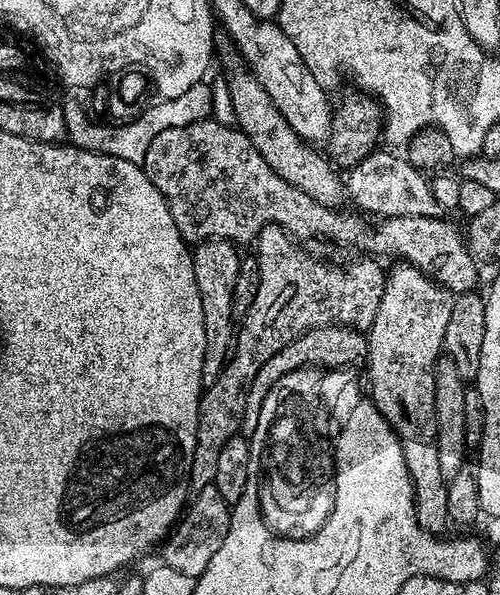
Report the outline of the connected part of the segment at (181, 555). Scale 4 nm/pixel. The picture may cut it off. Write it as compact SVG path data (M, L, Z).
M213 484L199 487L194 497L187 503L182 517L163 543L163 565L185 573L192 579L199 578L210 564L210 560L214 560L214 552L222 548L222 540L226 540L231 519L229 503L224 502L218 488Z

